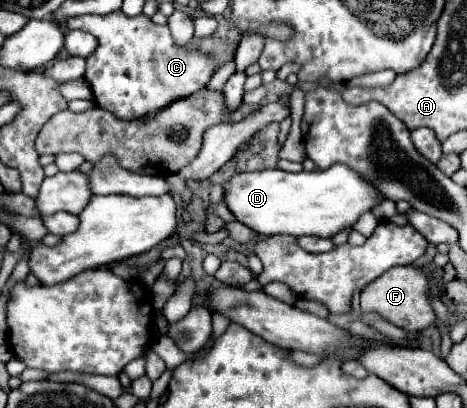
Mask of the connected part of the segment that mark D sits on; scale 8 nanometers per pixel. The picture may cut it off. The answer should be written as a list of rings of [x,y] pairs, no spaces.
[[[331,165],[325,171],[287,173],[281,169],[263,169],[233,175],[225,185],[223,201],[237,221],[261,235],[317,235],[333,237],[347,225],[355,225],[363,211],[371,211],[381,199],[369,183],[363,183],[347,165]]]

